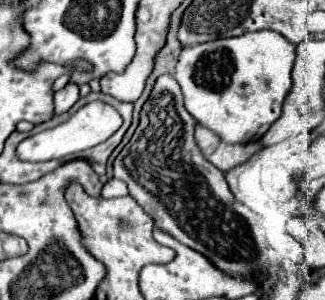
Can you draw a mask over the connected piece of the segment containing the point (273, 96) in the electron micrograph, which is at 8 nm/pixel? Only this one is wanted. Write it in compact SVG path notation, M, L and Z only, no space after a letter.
M274 30L248 32L236 38L218 38L186 46L176 64L176 82L184 96L184 108L198 124L212 130L226 144L248 144L260 140L266 130L280 118L282 102L290 90L290 72L294 64L294 44Z

